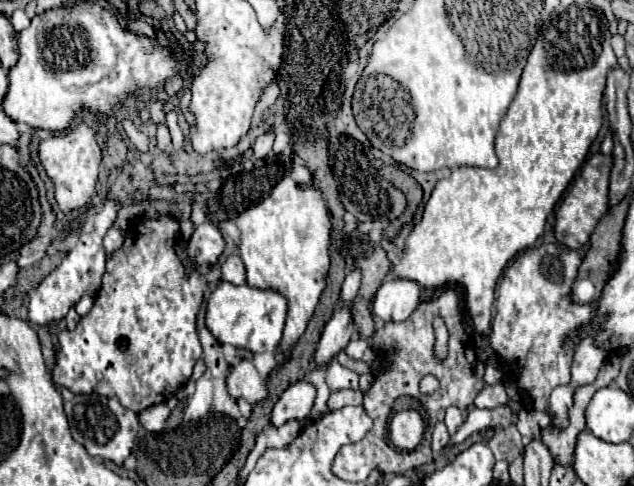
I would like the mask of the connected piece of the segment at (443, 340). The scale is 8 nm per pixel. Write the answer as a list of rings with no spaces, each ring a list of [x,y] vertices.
[[[435,318],[433,322],[433,328],[435,328],[435,358],[437,360],[445,360],[447,356],[447,328],[445,328],[445,322],[443,318]]]

